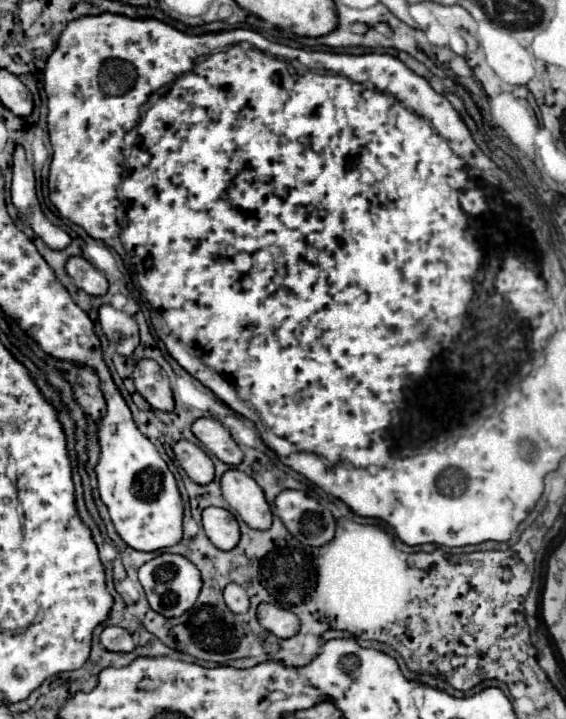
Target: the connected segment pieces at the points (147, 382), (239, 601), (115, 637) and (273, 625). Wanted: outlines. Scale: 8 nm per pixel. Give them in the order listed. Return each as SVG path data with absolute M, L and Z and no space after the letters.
M140 360L134 368L136 392L146 398L146 402L160 412L174 410L174 394L168 382L168 374L154 360Z
M228 584L226 590L224 590L224 600L226 600L226 606L234 612L234 614L246 614L248 608L250 608L250 600L248 600L248 594L242 586L238 584Z
M106 626L100 636L100 644L110 652L132 652L136 648L132 634L122 626Z
M260 604L258 606L258 620L268 632L272 632L278 638L292 638L298 634L298 628L300 628L296 614L282 610L274 604Z

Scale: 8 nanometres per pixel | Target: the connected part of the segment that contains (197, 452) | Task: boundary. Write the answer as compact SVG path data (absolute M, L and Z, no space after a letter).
M178 440L174 446L176 460L184 468L184 472L194 480L196 484L210 484L214 480L214 464L208 458L204 450L200 450L196 444Z

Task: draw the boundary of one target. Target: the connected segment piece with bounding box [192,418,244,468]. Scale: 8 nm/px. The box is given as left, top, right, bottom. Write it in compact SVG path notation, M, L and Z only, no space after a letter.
M198 418L192 424L192 432L224 464L236 468L242 462L244 452L232 440L226 426L222 422L218 422L216 418Z

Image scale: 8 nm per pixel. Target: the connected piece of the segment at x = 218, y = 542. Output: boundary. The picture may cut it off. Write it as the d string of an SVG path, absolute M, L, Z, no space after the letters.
M206 508L202 524L210 542L220 550L232 550L240 542L240 528L236 518L224 508Z

